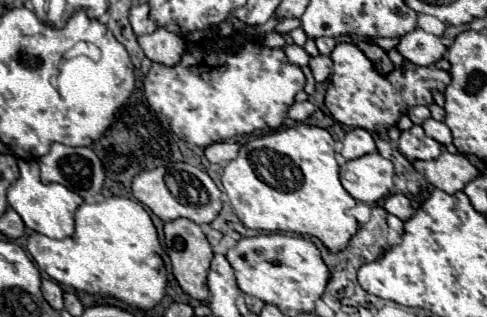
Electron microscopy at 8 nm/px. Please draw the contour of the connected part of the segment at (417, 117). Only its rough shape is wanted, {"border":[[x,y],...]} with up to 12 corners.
{"border":[[416,106],[408,110],[414,124],[422,124],[430,118],[426,106]]}

